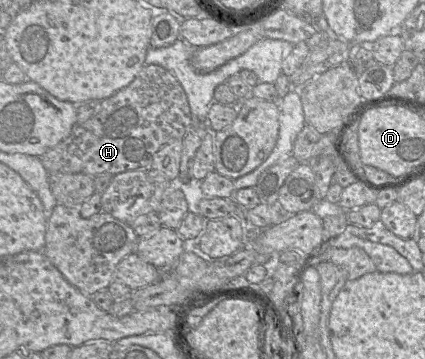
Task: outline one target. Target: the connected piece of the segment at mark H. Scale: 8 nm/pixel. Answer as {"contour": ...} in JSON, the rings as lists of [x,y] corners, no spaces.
{"contour":[[[144,65],[128,86],[101,101],[99,111],[94,116],[82,124],[76,124],[66,139],[39,157],[49,173],[117,175],[140,168],[151,168],[155,153],[164,145],[183,139],[191,126],[191,109],[178,79],[162,66]]]}

